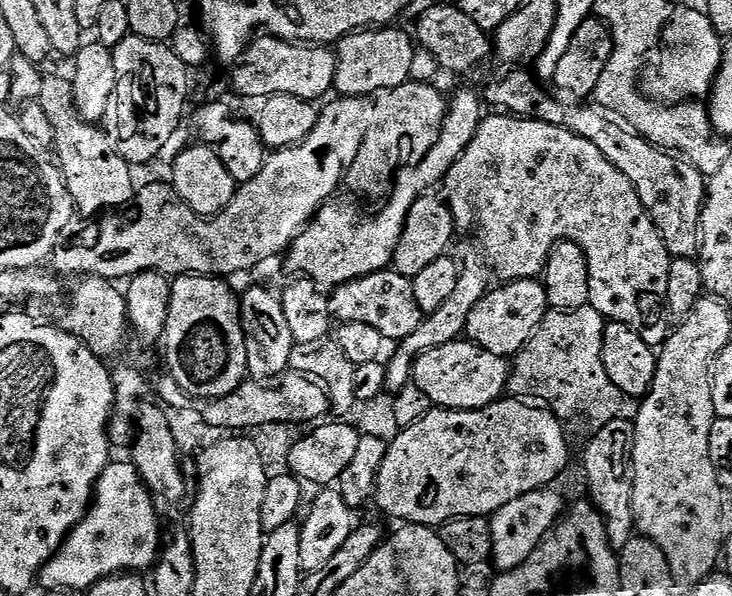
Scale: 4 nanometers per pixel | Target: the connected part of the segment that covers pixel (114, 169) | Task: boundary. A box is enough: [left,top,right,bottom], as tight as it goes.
[42,79,134,217]

